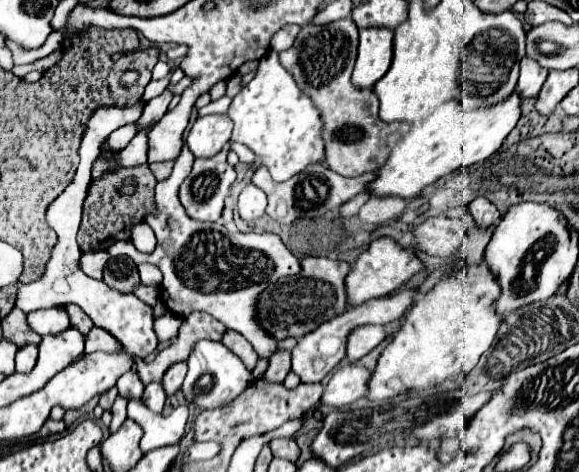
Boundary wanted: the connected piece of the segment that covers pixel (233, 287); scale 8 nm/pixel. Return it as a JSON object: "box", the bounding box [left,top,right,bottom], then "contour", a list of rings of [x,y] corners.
{"box":[107,145,299,357],"contour":[[[185,145],[175,161],[171,177],[155,187],[155,211],[145,217],[145,223],[149,223],[157,235],[155,251],[149,255],[137,255],[137,249],[128,240],[114,242],[107,253],[111,257],[125,255],[139,263],[149,261],[157,265],[163,273],[159,287],[161,301],[171,313],[187,317],[193,311],[205,311],[219,319],[227,329],[239,331],[247,337],[257,355],[271,357],[277,349],[277,341],[255,321],[255,303],[267,285],[275,283],[279,277],[299,273],[299,259],[273,233],[233,233],[219,223],[201,223],[191,219],[177,199],[177,189],[189,173],[193,159],[193,153]]]}

